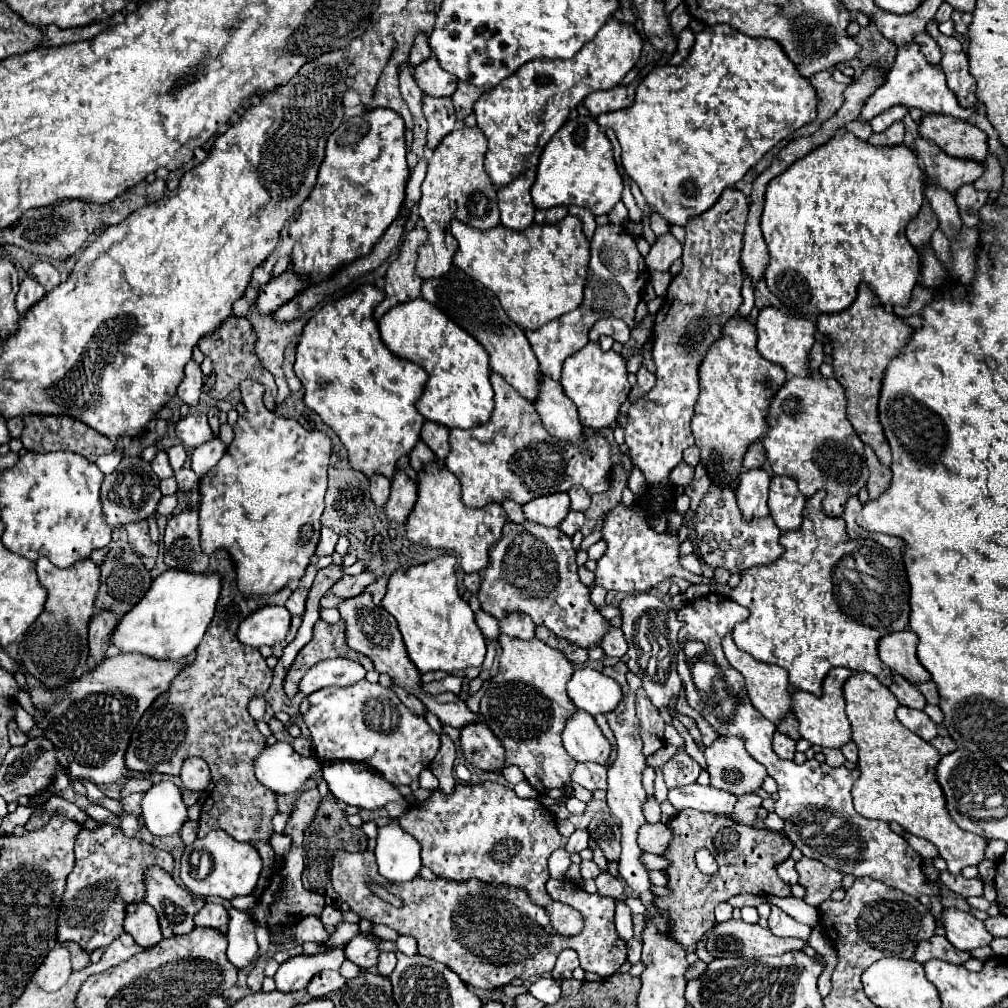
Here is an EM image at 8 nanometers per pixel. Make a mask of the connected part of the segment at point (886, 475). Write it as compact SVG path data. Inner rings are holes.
M870 446L864 448L864 454L866 454L866 466L870 470L866 488L870 492L870 498L878 498L890 486L892 472L890 472L888 466L882 466L882 462L876 458L876 454L874 454L874 450Z

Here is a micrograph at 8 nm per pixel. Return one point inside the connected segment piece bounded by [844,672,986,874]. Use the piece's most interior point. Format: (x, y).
(896, 784)

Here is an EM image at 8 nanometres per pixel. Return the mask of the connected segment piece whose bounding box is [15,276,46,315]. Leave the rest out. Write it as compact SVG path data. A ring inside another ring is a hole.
M26 276L26 280L23 280L19 286L15 299L19 314L23 315L29 308L32 308L34 304L38 304L38 300L42 300L44 294L46 294L44 288L42 288L38 282L34 282L34 278Z

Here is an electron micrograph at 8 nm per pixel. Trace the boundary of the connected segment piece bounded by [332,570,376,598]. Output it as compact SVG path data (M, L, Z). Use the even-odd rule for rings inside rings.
M364 570L362 574L358 576L344 576L342 580L338 580L334 586L332 586L332 592L338 596L338 598L352 598L356 594L362 594L364 588L368 584L372 584L376 580L374 572L370 570Z

